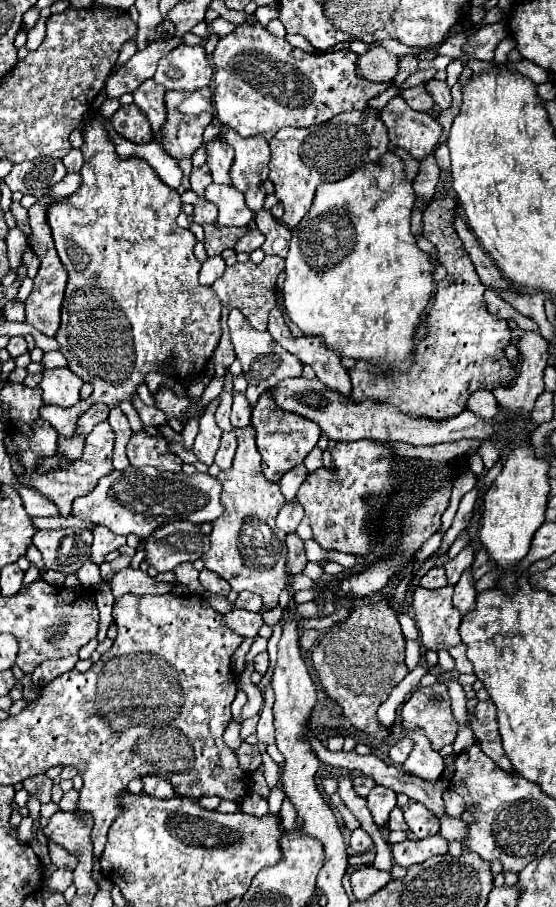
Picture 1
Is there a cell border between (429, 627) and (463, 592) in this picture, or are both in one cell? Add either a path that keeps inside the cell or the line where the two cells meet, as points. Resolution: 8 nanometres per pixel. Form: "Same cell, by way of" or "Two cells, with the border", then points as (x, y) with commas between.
Two cells, with the border (453, 585), (454, 593), (452, 602), (453, 605), (460, 611), (460, 614), (462, 615)

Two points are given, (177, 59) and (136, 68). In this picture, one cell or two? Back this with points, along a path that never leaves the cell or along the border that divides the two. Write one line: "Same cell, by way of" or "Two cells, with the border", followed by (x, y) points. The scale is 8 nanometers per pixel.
Two cells, with the border (153, 79), (160, 58), (163, 58), (168, 52), (175, 50), (183, 43)

